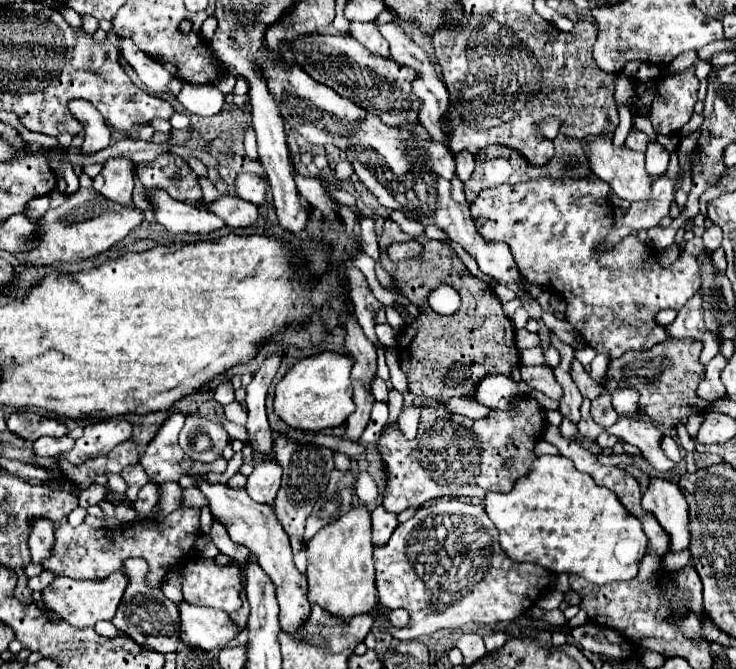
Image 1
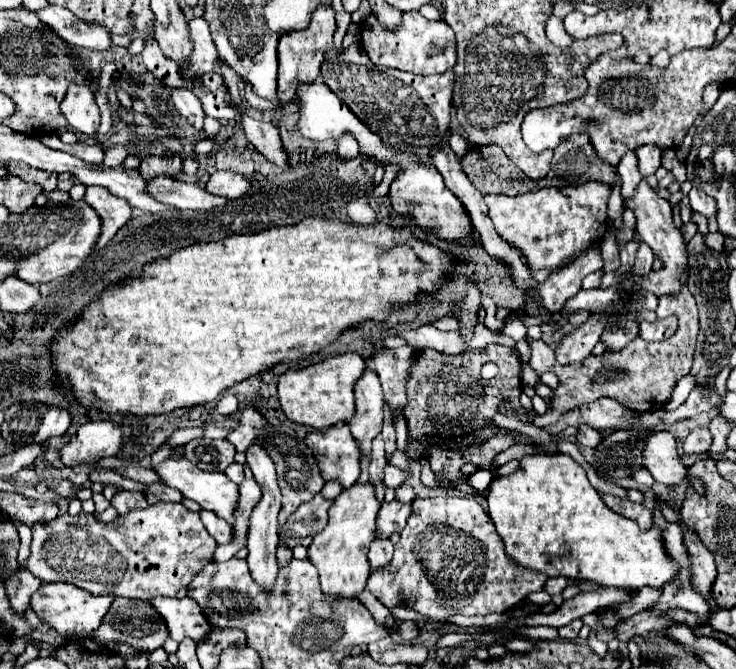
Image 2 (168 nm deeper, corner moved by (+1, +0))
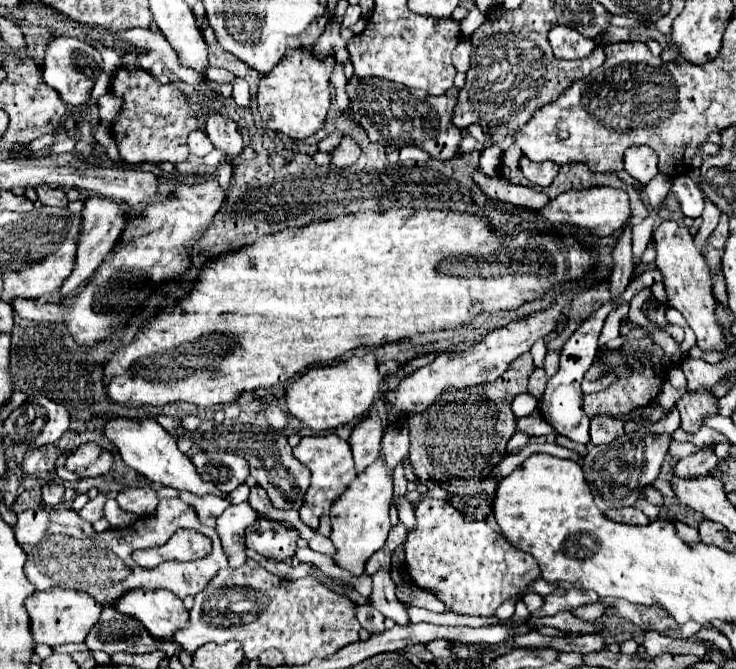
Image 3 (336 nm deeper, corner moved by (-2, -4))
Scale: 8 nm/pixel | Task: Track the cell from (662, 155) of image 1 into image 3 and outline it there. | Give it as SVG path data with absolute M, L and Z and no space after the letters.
M633 146L625 152L625 172L629 172L641 184L647 184L657 176L657 154L649 146Z

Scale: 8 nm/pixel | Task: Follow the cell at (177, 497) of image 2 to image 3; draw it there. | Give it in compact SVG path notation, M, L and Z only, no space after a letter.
M125 488L117 496L117 504L125 512L133 512L137 516L147 516L153 514L157 508L157 494L153 488Z

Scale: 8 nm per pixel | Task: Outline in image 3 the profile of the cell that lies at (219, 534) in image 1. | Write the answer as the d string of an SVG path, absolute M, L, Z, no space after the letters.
M179 492L179 498L187 504L193 504L193 508L199 516L199 522L203 526L209 526L209 528L215 528L217 516L223 514L223 510L229 506L227 498L219 498L219 496L213 496L213 494L195 496L195 494L187 494L187 492Z

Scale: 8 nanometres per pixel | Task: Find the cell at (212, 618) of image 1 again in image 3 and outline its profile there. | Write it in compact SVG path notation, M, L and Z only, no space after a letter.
M129 590L111 608L139 620L153 638L161 640L169 640L189 618L183 602L167 590Z

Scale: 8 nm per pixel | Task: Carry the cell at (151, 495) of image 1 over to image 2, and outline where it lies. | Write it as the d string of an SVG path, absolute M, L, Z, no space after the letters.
M120 490L112 498L112 506L118 510L118 514L126 514L130 510L144 510L144 508L148 508L148 502L146 502L144 492Z

